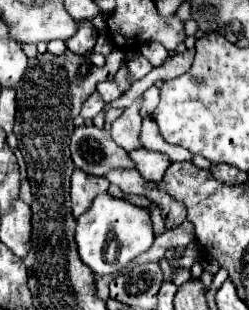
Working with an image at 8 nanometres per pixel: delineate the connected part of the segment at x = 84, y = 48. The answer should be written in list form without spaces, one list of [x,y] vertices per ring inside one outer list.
[[[80,20],[78,22],[78,32],[66,42],[68,50],[74,54],[90,54],[94,44],[96,44],[96,30],[90,20]]]

